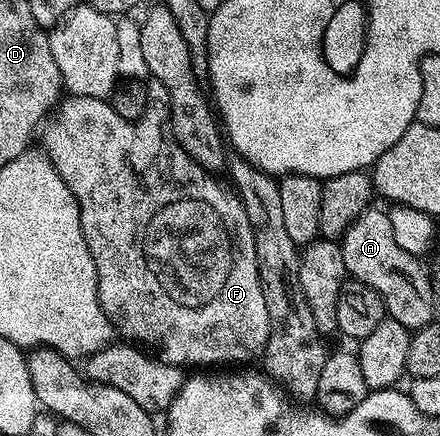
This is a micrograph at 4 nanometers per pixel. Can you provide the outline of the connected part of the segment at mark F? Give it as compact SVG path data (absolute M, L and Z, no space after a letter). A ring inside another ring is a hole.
M151 79L146 82L148 103L144 114L136 121L126 121L111 106L110 100L102 97L73 97L68 96L54 114L53 120L46 126L42 134L43 145L48 159L61 179L73 191L79 200L79 214L83 224L85 241L89 243L89 251L93 255L93 263L97 267L97 285L99 287L99 302L103 310L112 319L112 324L124 333L124 338L134 339L144 346L156 345L158 360L165 365L199 365L195 367L219 367L222 361L231 363L251 363L249 361L262 358L269 331L271 330L271 316L269 307L265 307L265 295L261 291L261 279L257 271L257 251L255 250L255 232L249 223L249 215L245 215L243 200L239 198L234 188L226 187L218 181L214 172L203 169L177 143L171 134L171 103L169 91L165 83Z

